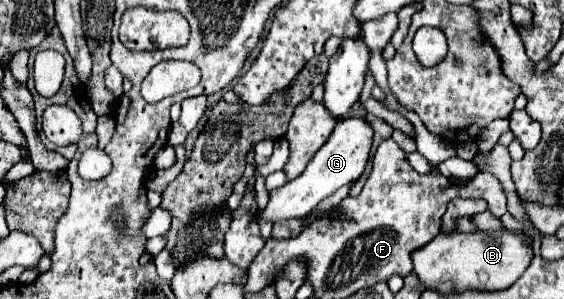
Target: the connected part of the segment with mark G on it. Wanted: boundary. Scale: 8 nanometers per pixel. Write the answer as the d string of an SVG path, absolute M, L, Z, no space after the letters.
M365 117L339 119L335 129L333 129L333 133L331 133L331 137L315 153L315 157L309 161L309 165L303 171L303 175L299 175L291 183L285 183L283 187L279 187L279 189L269 193L269 205L263 211L263 217L271 219L271 221L305 217L313 207L319 205L319 201L323 201L325 197L333 195L339 187L357 181L363 175L365 165L369 161L371 143L373 143L373 129L365 121Z

